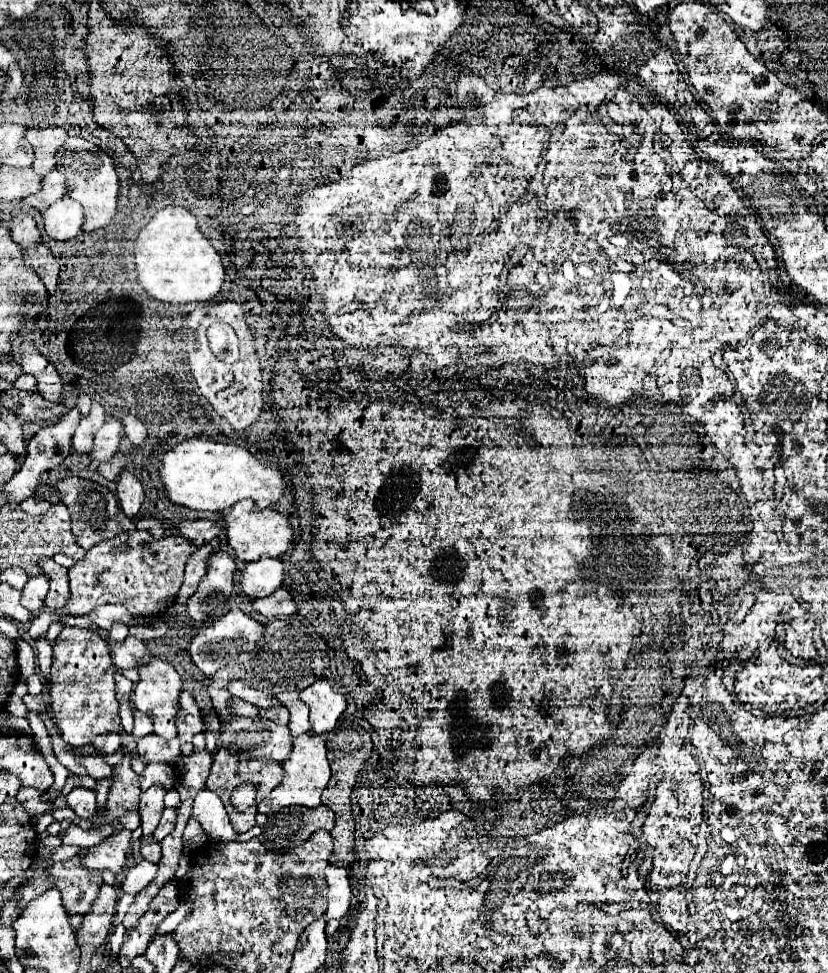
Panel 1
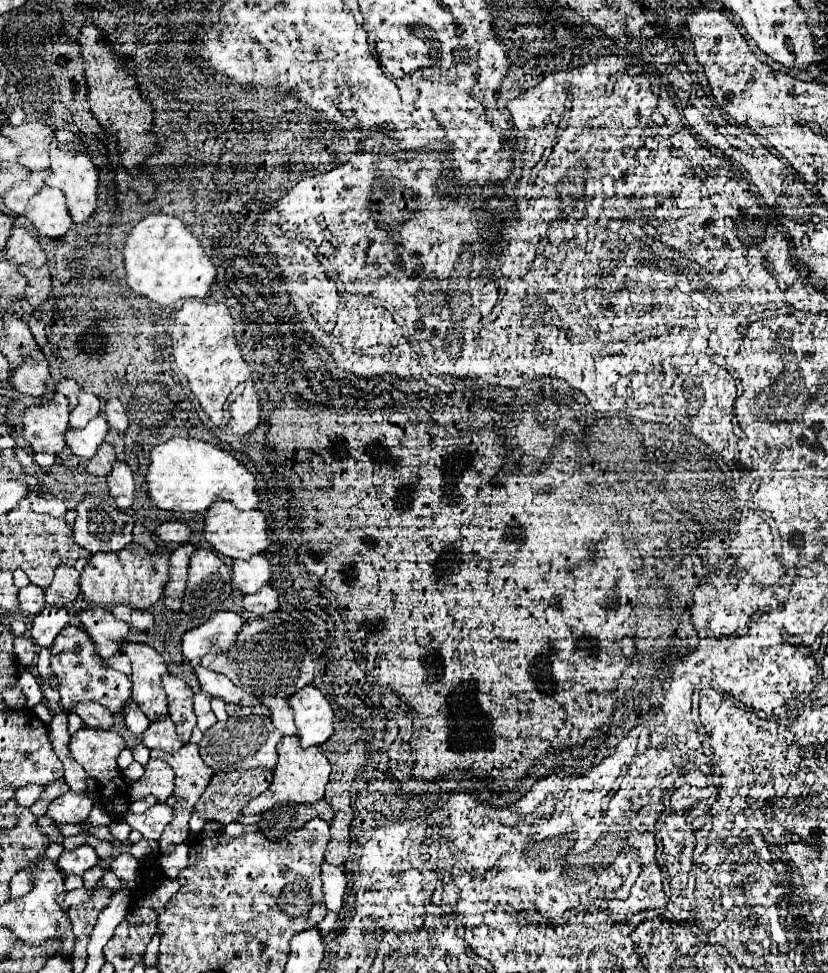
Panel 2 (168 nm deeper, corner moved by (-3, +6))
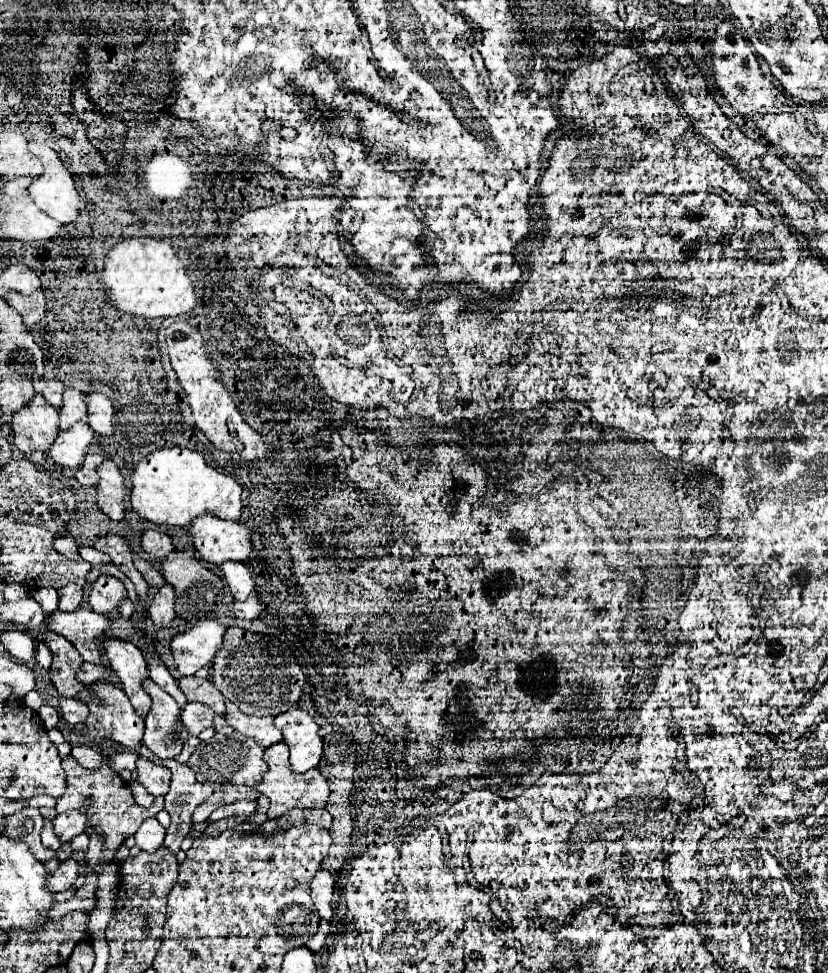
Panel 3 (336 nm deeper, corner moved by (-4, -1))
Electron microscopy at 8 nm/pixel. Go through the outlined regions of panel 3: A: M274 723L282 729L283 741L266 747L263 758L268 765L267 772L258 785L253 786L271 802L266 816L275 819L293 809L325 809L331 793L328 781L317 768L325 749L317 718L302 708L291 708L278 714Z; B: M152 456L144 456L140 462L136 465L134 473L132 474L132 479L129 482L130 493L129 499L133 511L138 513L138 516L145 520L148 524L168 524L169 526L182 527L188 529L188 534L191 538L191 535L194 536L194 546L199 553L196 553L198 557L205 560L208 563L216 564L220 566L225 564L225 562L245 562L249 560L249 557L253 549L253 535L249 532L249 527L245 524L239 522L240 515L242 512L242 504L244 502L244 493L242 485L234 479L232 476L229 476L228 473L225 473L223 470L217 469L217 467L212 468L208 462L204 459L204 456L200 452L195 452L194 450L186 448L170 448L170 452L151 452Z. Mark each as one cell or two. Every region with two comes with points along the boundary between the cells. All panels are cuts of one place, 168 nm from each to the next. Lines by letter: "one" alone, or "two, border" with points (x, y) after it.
A: two, border (282, 742), (288, 748), (288, 761), (294, 771), (301, 773), (312, 767), (316, 768)
B: two, border (238, 521), (220, 518), (211, 513), (202, 513), (188, 525), (188, 528)

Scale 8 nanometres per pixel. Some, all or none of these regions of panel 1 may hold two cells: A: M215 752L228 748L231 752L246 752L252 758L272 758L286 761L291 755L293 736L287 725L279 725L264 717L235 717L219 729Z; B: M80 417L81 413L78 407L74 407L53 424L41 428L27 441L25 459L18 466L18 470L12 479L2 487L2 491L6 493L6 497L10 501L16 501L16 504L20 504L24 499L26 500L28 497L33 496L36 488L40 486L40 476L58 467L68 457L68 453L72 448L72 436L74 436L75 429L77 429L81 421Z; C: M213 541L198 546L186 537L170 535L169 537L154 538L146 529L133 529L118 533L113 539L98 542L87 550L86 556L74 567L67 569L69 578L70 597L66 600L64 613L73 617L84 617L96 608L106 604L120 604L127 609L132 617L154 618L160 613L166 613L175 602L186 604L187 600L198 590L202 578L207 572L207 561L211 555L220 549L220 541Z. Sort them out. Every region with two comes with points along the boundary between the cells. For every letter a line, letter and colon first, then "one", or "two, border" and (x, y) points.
A: one
B: one
C: two, border (199, 546), (185, 563), (183, 580), (177, 593), (177, 601)

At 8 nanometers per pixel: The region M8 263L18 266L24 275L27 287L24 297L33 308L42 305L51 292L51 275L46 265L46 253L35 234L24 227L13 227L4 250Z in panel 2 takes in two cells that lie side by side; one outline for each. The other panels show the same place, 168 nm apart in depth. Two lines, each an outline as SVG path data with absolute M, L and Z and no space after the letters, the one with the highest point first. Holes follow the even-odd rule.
M13 227L4 250L4 258L16 266L28 265L35 269L46 264L46 253L35 234L24 227Z
M46 264L35 269L28 265L18 266L20 275L24 275L27 287L24 297L33 308L42 305L51 292L51 275Z

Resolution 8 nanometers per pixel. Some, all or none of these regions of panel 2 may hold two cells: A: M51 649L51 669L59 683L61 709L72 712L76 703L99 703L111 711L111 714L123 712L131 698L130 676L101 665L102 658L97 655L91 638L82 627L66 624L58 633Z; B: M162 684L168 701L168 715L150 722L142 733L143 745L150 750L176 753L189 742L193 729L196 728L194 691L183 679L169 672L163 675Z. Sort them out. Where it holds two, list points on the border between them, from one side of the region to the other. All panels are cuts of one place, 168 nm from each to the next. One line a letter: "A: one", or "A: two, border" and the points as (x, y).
A: one
B: two, border (168, 715), (174, 725), (176, 735), (184, 743)

